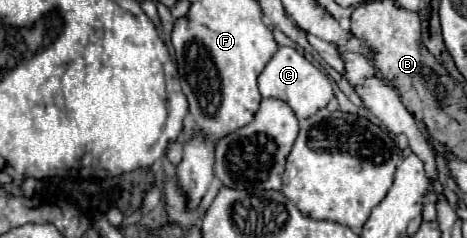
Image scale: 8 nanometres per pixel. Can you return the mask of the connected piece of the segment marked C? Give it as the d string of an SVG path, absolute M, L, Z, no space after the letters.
M279 47L275 51L275 55L269 59L269 63L259 75L259 91L263 97L279 97L287 101L287 105L291 105L291 109L299 119L315 115L319 109L327 107L329 99L333 97L333 87L329 77L293 47Z

